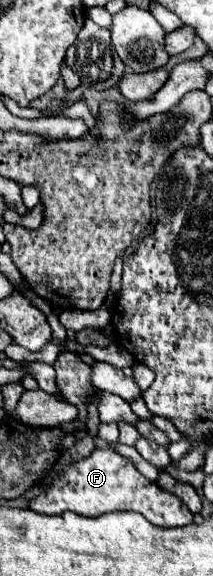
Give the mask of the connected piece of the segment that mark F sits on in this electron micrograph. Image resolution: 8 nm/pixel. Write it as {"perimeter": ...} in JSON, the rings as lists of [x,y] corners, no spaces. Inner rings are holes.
{"perimeter":[[[93,449],[87,457],[65,465],[59,471],[59,477],[45,481],[45,485],[45,491],[29,501],[31,511],[45,515],[73,511],[83,517],[99,517],[111,511],[137,511],[159,527],[189,525],[193,521],[193,513],[181,503],[181,499],[161,489],[155,481],[145,479],[129,459],[117,455],[111,449]]]}

